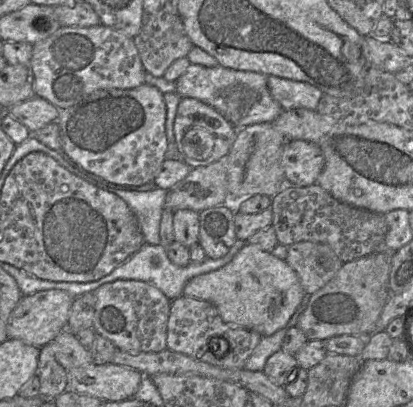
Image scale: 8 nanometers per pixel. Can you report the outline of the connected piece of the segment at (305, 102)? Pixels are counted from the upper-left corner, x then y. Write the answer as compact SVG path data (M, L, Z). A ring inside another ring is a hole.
M267 76L267 86L272 97L283 110L304 108L315 110L323 93L317 87L300 81Z

